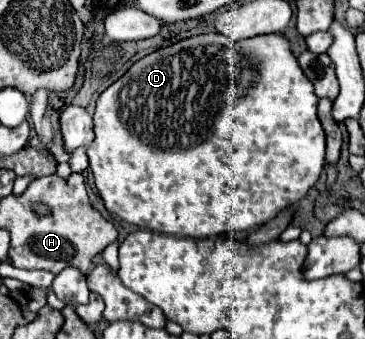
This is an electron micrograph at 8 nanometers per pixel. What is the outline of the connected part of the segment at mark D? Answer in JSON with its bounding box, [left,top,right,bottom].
[88,32,326,238]

